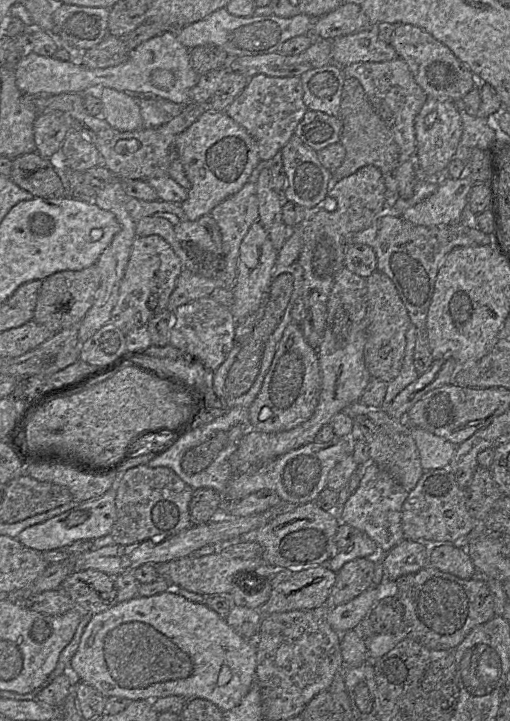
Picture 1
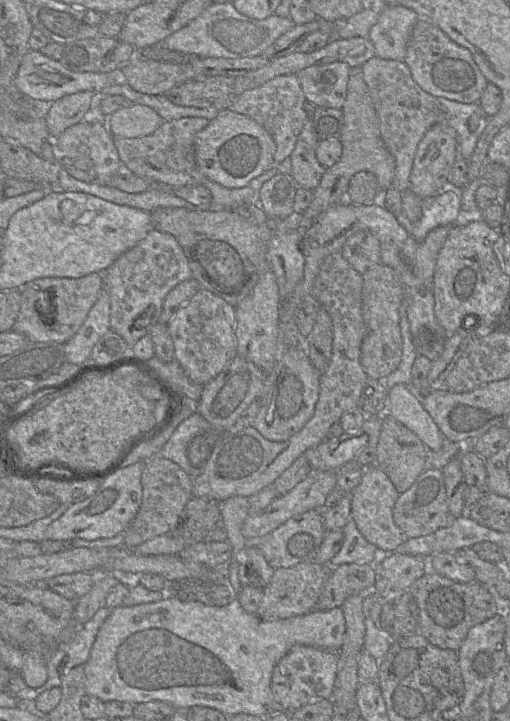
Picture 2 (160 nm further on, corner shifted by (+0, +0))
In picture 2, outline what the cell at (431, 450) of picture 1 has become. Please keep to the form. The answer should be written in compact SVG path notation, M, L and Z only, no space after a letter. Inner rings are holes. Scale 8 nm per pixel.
M397 384L388 390L386 414L415 433L429 450L437 452L443 447L446 438L423 407L422 398L404 384Z

